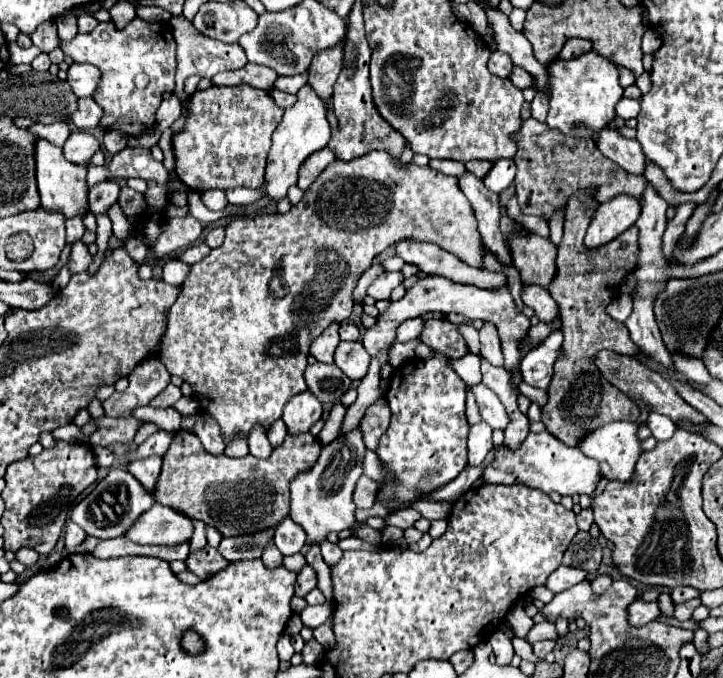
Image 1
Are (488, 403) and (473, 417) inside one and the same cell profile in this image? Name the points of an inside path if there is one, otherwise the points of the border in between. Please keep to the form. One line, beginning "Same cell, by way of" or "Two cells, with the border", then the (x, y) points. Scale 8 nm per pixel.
Two cells, with the border (469, 389), (475, 394), (476, 402), (480, 409), (482, 422)

